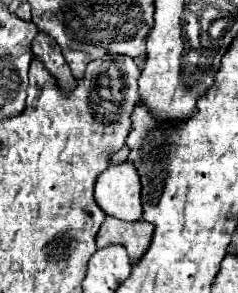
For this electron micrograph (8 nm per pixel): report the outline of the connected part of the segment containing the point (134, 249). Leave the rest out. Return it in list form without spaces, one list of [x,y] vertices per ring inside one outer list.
[[[107,216],[101,230],[97,232],[97,248],[121,244],[127,250],[131,262],[137,264],[137,260],[141,260],[145,250],[149,248],[151,236],[153,236],[153,226],[149,222],[139,220],[129,224]]]

